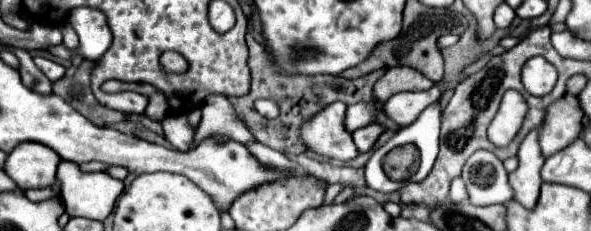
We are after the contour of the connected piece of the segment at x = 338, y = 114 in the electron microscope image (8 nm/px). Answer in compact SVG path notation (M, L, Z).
M332 102L306 118L300 126L300 142L306 146L306 150L342 162L356 158L358 150L352 142L352 136L342 126L344 112L344 102Z

